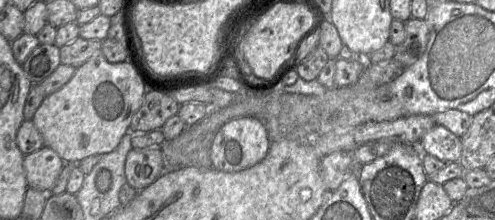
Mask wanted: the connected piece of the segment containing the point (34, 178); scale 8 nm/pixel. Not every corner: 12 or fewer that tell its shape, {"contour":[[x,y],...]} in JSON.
{"contour":[[48,146],[25,155],[28,186],[50,193],[64,163]]}

